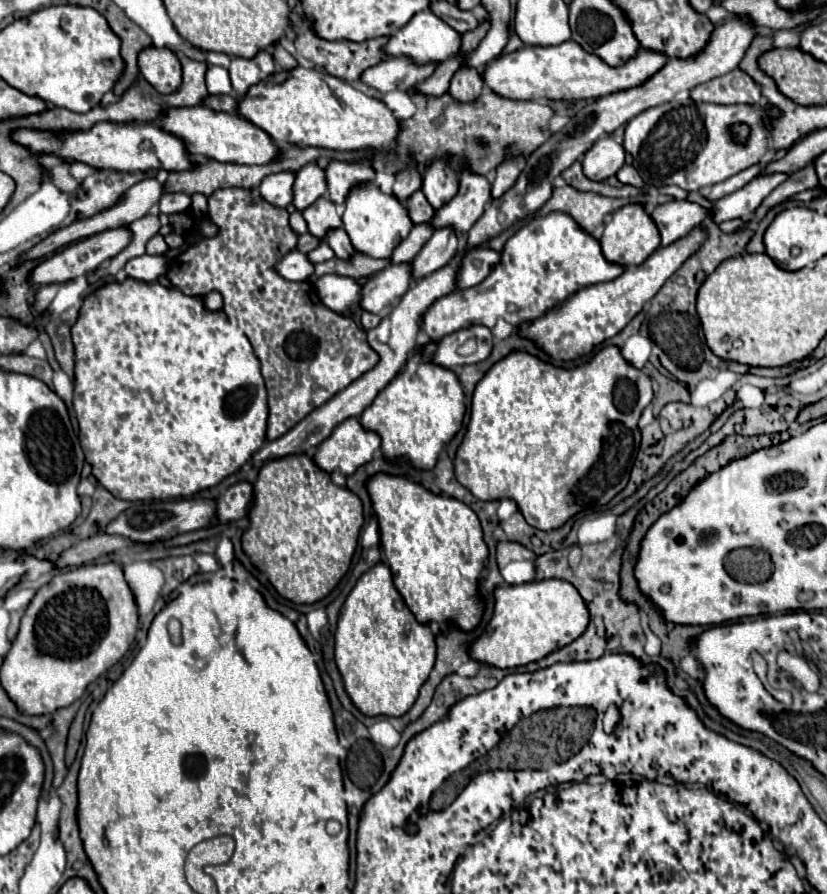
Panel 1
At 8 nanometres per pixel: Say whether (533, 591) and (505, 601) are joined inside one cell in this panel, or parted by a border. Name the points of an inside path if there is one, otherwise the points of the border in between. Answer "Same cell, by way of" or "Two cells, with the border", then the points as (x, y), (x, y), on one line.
Same cell, by way of (518, 594)

